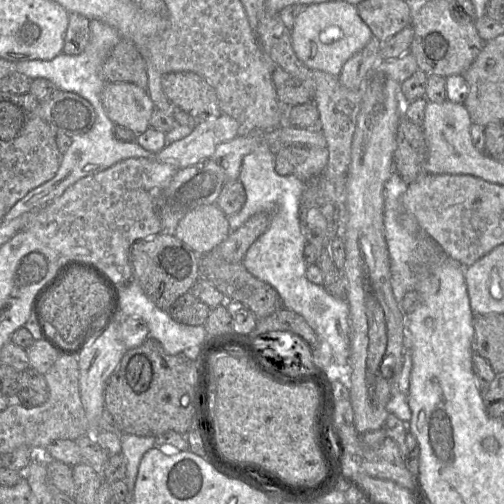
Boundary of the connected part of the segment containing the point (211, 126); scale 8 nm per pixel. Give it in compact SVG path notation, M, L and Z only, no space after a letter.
M222 113L214 119L199 121L188 136L179 141L167 144L158 152L155 159L160 162L172 164L178 169L192 166L205 159L210 159L218 145L234 139L241 132L240 124L231 116Z

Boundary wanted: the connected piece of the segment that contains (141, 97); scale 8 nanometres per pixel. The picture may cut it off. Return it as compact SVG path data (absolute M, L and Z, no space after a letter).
M129 82L106 83L101 101L107 116L115 125L131 129L138 135L150 127L150 118L156 109L147 90Z

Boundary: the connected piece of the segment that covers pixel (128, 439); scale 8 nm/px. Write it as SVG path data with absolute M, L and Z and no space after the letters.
M124 433L120 436L122 453L126 458L125 482L128 494L123 503L129 503L133 499L133 490L137 479L140 461L143 455L155 447L155 436L137 436Z

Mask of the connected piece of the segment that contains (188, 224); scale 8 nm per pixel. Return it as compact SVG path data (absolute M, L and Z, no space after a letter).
M202 205L187 213L174 236L198 255L211 252L230 234L227 216L215 205Z

